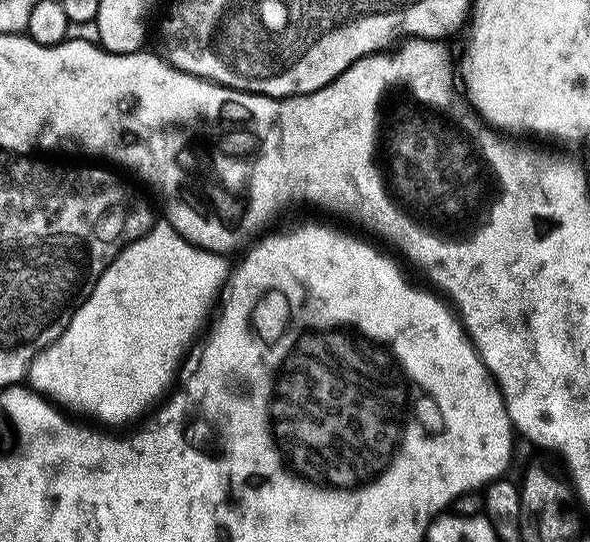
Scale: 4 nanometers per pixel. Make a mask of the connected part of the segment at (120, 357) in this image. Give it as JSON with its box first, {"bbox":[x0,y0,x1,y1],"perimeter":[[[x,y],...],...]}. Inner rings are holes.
{"bbox":[29,222,232,429],"perimeter":[[[155,222],[149,233],[129,243],[111,261],[64,333],[30,362],[29,386],[71,416],[87,415],[98,423],[107,423],[110,429],[140,418],[149,407],[157,408],[167,398],[170,379],[177,377],[186,350],[198,334],[203,334],[202,326],[206,318],[208,323],[214,302],[216,307],[227,286],[232,267],[226,262],[225,255],[193,247],[170,223]]]}

